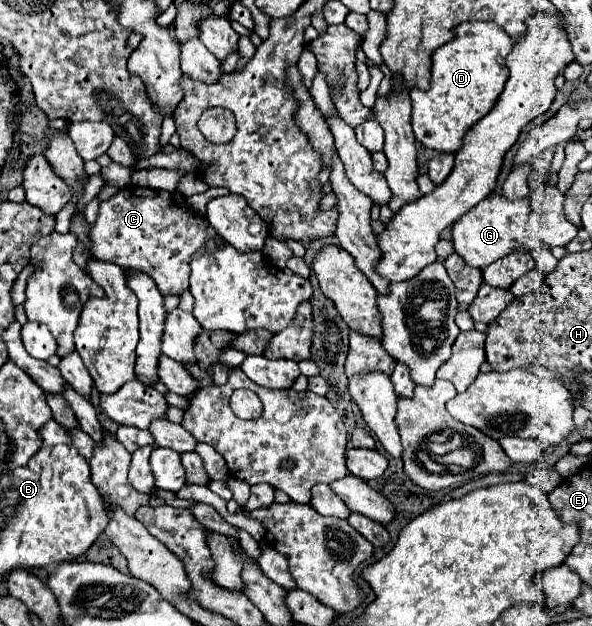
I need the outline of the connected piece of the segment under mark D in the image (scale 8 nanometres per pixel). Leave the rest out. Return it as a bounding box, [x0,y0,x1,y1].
[409,21,515,153]

